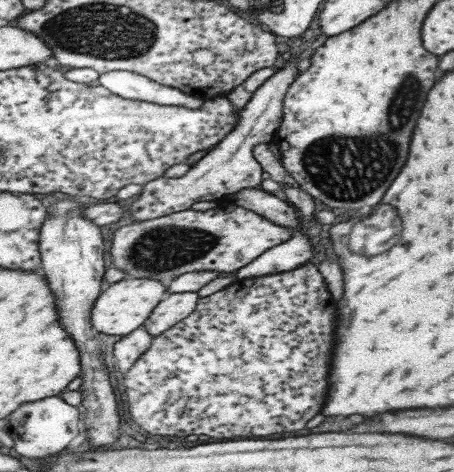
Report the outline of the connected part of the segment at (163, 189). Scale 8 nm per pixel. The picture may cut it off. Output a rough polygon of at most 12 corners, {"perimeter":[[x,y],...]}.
{"perimeter":[[279,64],[239,122],[181,178],[157,178],[125,212],[145,222],[261,186],[251,156],[281,126],[295,64]]}

